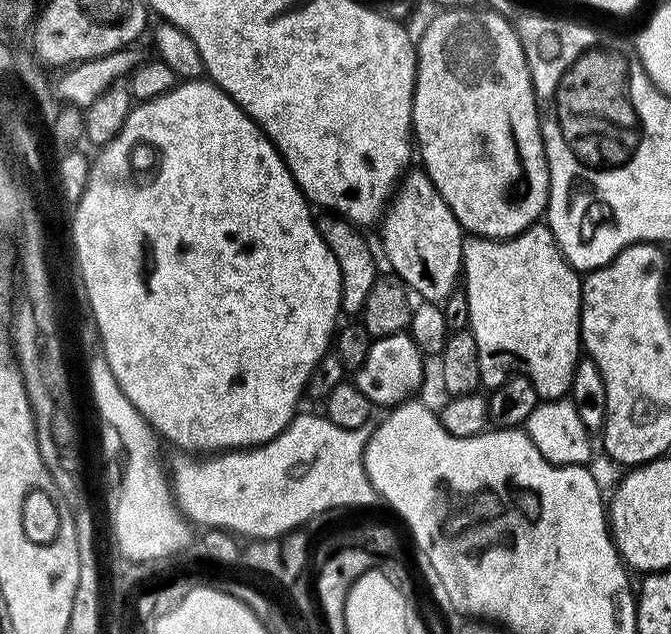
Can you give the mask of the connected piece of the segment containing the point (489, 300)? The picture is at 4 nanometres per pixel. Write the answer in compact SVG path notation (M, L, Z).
M537 222L526 231L513 236L509 240L490 240L487 237L467 237L464 242L464 263L462 265L462 287L468 294L468 309L470 318L468 328L474 334L474 342L478 342L478 366L480 367L480 383L485 389L491 390L499 386L513 374L525 376L534 386L541 401L563 400L569 395L571 382L574 378L576 364L582 359L580 342L580 303L582 302L581 273L568 264L558 242L553 236L552 229L545 223Z

